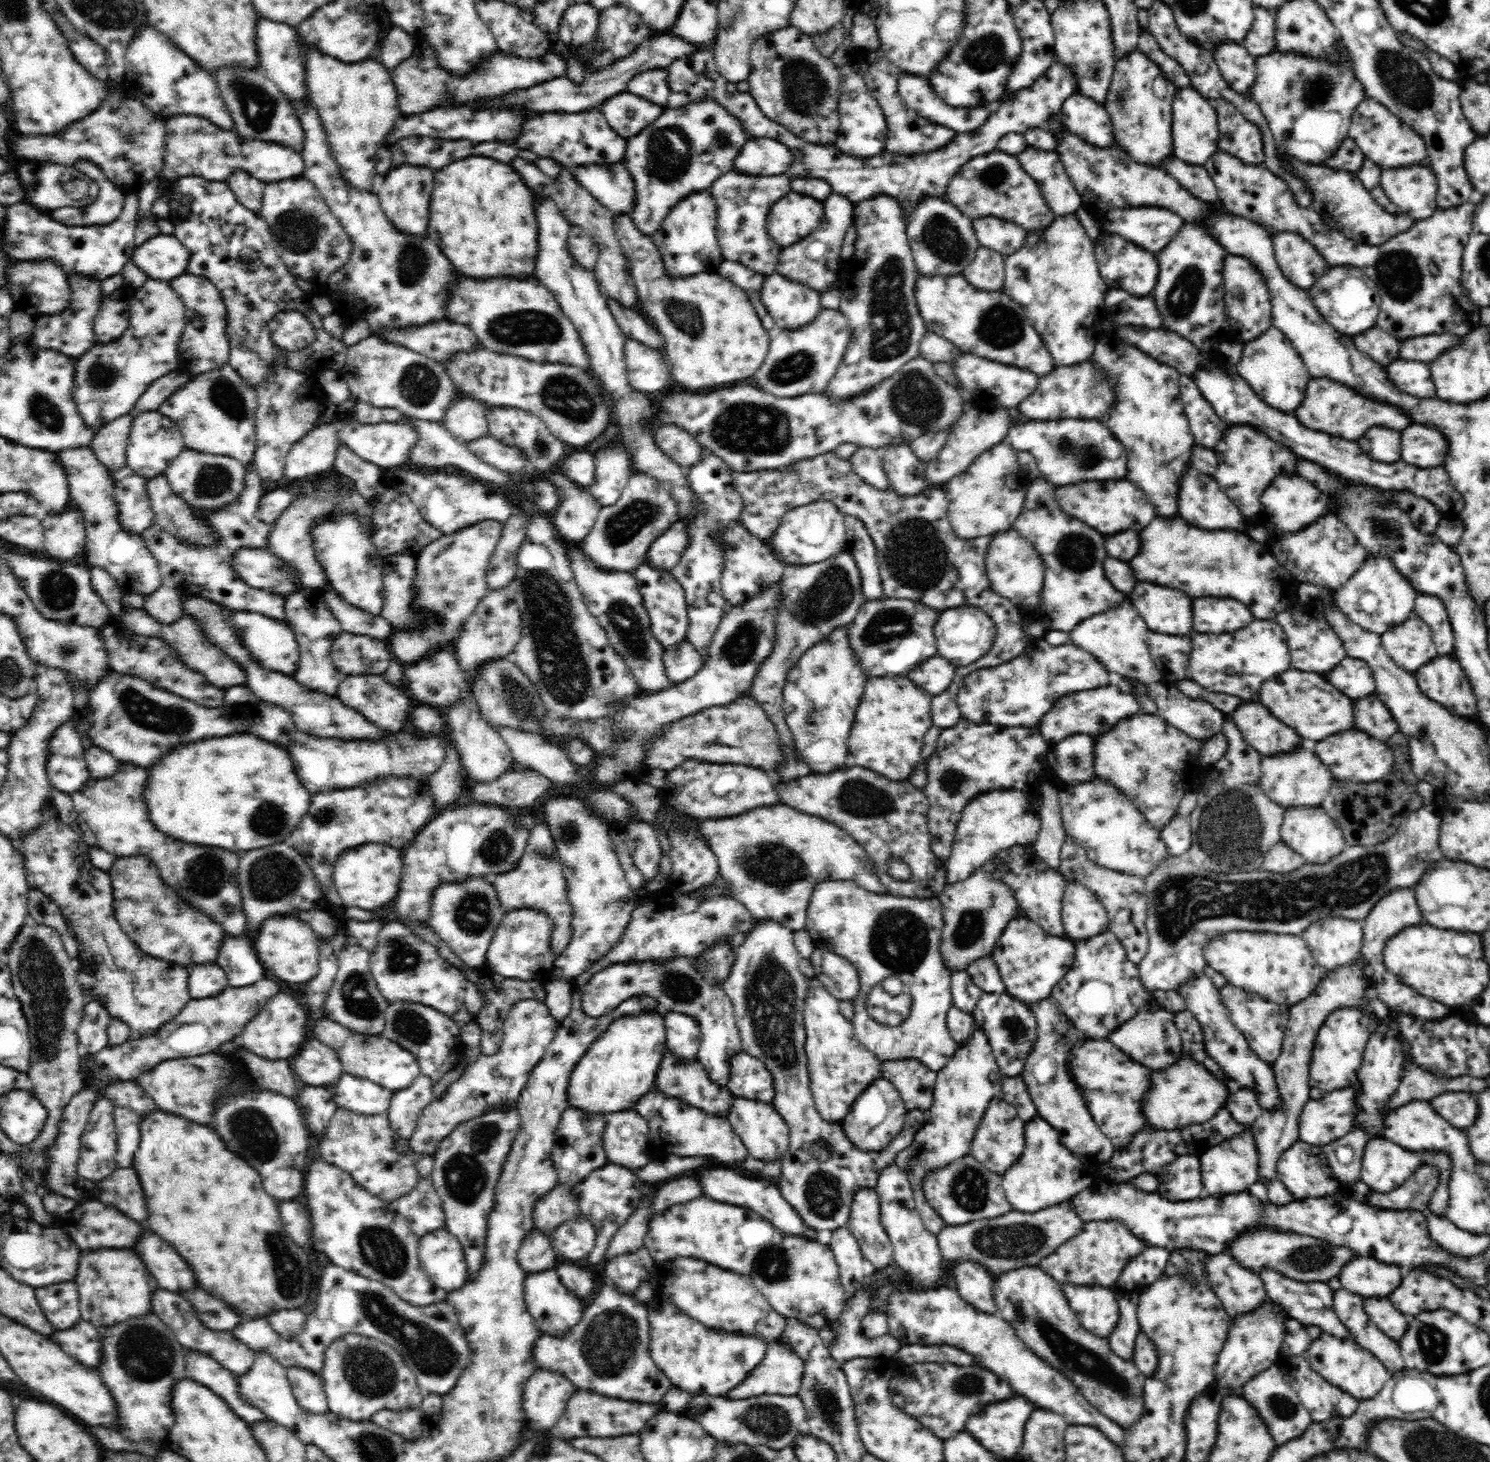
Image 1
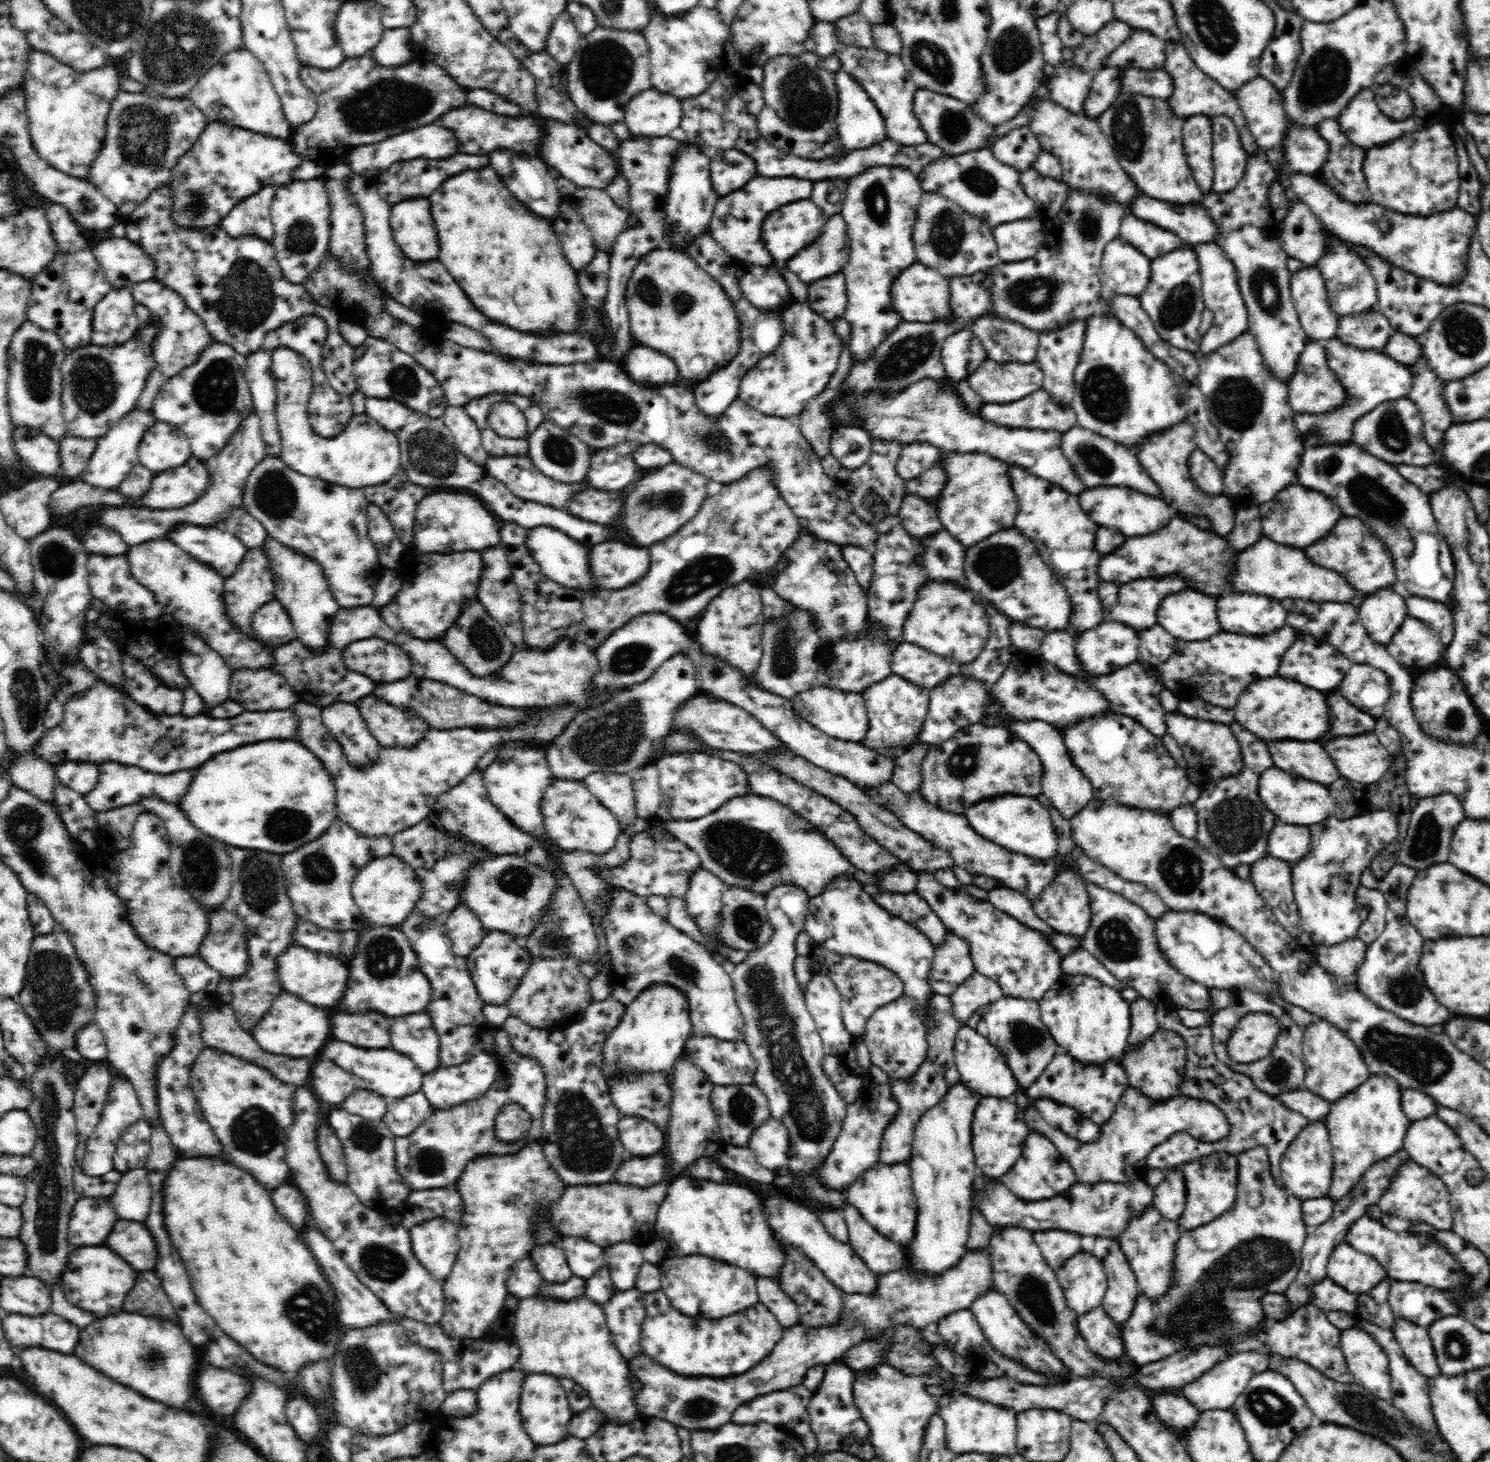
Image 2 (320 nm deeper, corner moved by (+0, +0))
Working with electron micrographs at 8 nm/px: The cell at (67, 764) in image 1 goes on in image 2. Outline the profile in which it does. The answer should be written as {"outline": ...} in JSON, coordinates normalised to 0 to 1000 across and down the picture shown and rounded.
{"outline":[[[43,521],[37,527],[40,536],[56,544],[64,539],[67,531],[66,523],[60,521]]]}

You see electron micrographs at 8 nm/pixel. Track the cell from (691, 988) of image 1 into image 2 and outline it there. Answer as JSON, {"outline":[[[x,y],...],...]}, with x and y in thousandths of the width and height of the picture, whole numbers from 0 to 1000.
{"outline":[[[409,605],[408,610],[403,613],[403,618],[405,619],[405,624],[399,624],[398,628],[403,629],[403,633],[408,645],[408,653],[411,655],[410,668],[413,673],[411,676],[411,679],[413,684],[421,687],[438,672],[448,672],[459,678],[462,682],[465,700],[464,706],[480,709],[485,711],[499,712],[499,697],[493,684],[491,668],[488,662],[476,653],[474,647],[466,644],[463,640],[450,633],[447,628],[439,624],[434,619],[434,614],[423,609]]]}

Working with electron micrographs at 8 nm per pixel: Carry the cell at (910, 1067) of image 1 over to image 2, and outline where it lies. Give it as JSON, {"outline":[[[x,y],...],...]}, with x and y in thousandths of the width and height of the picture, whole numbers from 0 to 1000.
{"outline":[[[608,680],[591,689],[581,699],[579,711],[584,720],[585,728],[590,729],[597,737],[611,737],[621,726],[623,722],[621,692],[615,683]]]}

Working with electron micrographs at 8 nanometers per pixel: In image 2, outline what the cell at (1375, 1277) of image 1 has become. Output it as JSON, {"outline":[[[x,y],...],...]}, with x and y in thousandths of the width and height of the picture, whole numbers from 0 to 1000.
{"outline":[[[902,848],[894,855],[890,873],[905,884],[915,885],[930,874],[931,870],[924,861],[913,857]]]}

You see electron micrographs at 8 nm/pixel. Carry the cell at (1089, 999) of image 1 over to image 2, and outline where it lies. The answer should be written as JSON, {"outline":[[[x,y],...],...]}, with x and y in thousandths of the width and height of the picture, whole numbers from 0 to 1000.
{"outline":[[[717,667],[716,674],[709,672],[697,685],[699,699],[704,703],[711,719],[715,720],[727,729],[741,729],[742,726],[752,726],[756,715],[759,705],[759,687],[747,675],[740,674],[734,669]]]}

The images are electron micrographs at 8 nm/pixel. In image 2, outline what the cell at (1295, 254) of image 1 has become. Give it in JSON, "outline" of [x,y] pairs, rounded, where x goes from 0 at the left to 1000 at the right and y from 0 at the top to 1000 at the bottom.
{"outline":[[[883,181],[867,187],[866,198],[872,220],[881,234],[897,231],[899,216],[894,212],[889,191]]]}

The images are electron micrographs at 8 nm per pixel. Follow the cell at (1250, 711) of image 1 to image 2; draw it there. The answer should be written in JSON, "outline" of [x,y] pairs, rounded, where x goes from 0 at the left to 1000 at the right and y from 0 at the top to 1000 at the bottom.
{"outline":[[[852,508],[855,525],[885,537],[891,538],[899,532],[891,514],[883,508]]]}

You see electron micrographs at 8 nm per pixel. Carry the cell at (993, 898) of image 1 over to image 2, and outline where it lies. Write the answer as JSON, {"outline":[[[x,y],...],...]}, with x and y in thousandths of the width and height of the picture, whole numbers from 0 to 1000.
{"outline":[[[636,638],[635,646],[628,650],[623,669],[626,681],[638,682],[647,671],[654,666],[650,646],[646,642]]]}

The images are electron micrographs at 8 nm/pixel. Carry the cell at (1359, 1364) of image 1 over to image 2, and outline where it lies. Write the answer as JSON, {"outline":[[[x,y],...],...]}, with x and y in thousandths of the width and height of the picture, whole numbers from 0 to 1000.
{"outline":[[[909,907],[900,911],[899,922],[908,945],[933,959],[935,951],[932,927],[924,915],[917,910]]]}

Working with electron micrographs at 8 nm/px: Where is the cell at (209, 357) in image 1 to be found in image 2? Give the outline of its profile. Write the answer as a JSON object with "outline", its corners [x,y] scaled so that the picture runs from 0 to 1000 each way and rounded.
{"outline":[[[103,191],[90,194],[87,196],[87,200],[91,207],[97,209],[100,212],[101,220],[106,222],[106,228],[102,231],[101,239],[105,253],[111,259],[118,257],[123,252],[130,249],[136,239],[143,233],[136,218],[123,208],[119,200],[109,194]]]}

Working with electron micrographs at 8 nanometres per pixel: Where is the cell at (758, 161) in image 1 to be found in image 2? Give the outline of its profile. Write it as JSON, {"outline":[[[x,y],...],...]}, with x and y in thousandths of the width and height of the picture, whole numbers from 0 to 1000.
{"outline":[[[493,102],[478,105],[477,119],[478,129],[483,135],[498,129],[508,120],[505,108]]]}

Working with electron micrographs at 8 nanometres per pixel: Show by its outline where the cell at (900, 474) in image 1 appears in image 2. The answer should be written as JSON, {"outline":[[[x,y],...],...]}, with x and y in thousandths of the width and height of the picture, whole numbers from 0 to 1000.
{"outline":[[[615,339],[606,339],[604,354],[608,365],[616,369],[626,367],[633,362],[629,349]]]}

